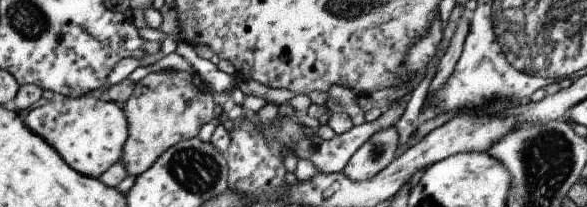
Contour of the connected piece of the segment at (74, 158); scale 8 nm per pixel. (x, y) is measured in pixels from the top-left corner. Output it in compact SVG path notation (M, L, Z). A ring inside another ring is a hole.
M84 95L78 98L55 96L49 103L22 115L27 127L42 137L63 161L77 173L98 178L111 165L120 161L128 136L128 121L119 104L109 99Z

